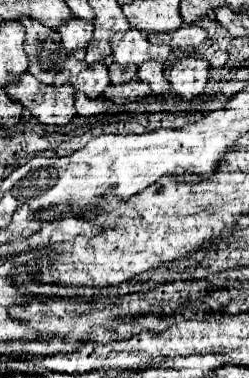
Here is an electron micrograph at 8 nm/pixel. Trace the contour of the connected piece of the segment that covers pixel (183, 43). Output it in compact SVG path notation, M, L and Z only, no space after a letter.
M180 26L180 30L174 30L174 32L168 32L168 34L148 34L146 36L152 44L168 44L172 48L178 48L178 50L188 50L192 52L198 44L202 44L208 34L206 30L202 30L200 26Z

